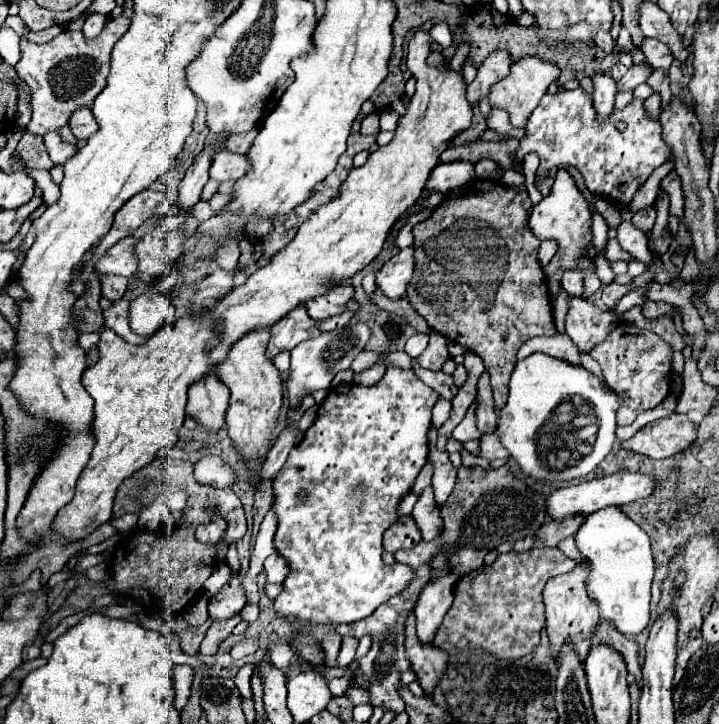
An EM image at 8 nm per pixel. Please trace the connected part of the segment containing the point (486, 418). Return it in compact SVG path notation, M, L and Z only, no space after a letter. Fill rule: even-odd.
M486 374L480 376L478 380L478 396L476 396L476 420L478 420L478 430L492 432L496 428L496 414L494 414L494 402L492 402L492 390L490 390L490 378Z

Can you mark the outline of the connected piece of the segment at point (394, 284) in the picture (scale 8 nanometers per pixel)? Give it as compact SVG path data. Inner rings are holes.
M404 248L376 272L376 284L388 298L396 300L406 294L412 272L414 272L414 248Z

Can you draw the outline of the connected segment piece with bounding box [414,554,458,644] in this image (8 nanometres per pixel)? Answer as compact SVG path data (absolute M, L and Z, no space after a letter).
M438 554L432 560L432 580L426 584L426 588L422 588L414 606L416 636L422 644L430 644L434 640L442 618L452 604L456 580L458 576L448 568L446 554Z

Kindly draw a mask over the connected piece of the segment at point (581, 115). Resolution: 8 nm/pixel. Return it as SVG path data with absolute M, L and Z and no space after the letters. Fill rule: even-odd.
M582 86L546 94L532 110L526 120L520 146L514 152L514 162L522 164L524 156L530 152L536 152L540 158L536 178L546 180L548 172L554 166L570 164L582 174L586 188L594 196L612 200L620 206L630 204L648 176L670 158L670 146L662 140L662 126L658 120L652 120L646 114L642 100L634 98L624 110L614 108L608 120L600 122L592 94L588 94ZM618 120L624 120L628 124L624 132L618 132L614 128Z

